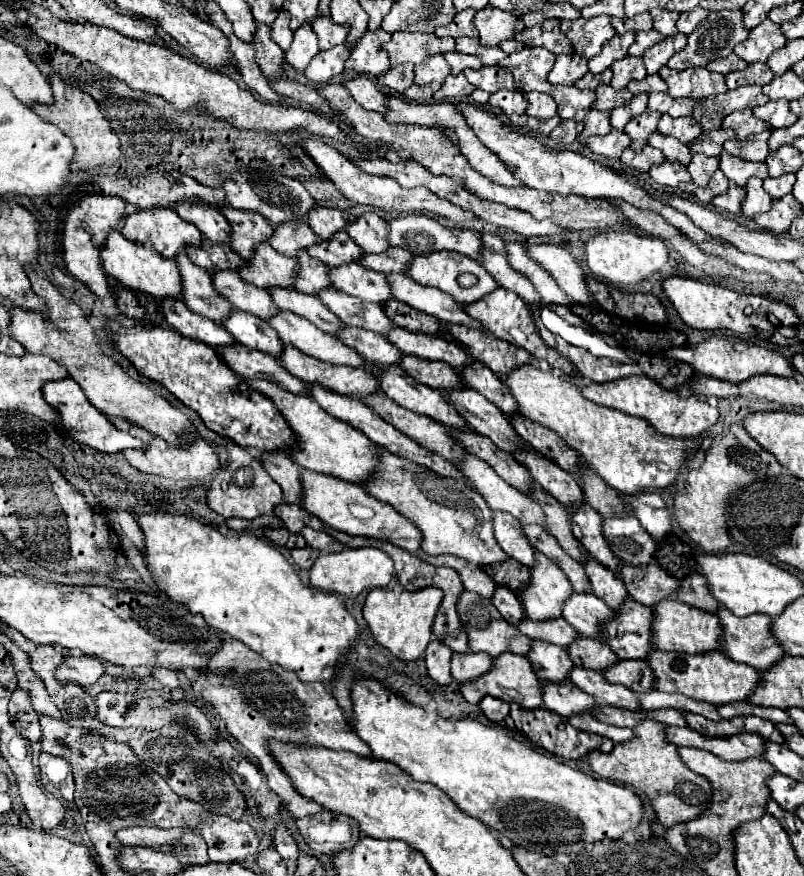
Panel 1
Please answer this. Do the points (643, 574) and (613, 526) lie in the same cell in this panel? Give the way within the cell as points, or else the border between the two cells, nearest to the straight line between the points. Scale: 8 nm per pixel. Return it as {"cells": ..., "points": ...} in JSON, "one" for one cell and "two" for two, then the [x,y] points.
{"cells":"two","points":[[621,562],[635,566],[649,565],[650,563],[655,562]]}

